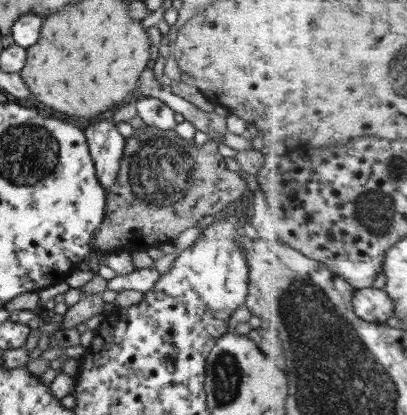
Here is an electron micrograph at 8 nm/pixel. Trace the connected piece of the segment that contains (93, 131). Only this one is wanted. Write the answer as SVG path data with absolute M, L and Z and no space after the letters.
M98 120L83 129L88 151L100 185L107 190L115 180L118 161L124 153L125 139L118 133L114 123Z

